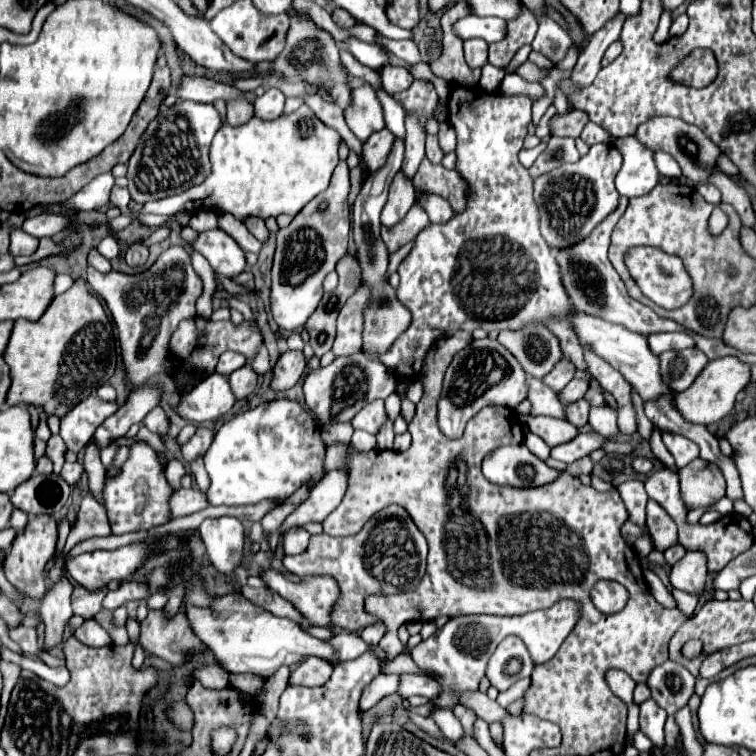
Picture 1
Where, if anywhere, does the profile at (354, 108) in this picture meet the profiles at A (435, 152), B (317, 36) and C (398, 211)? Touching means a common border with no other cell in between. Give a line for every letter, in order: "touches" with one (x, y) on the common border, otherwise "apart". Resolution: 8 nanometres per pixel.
A: apart
B: touches (349, 98)
C: apart

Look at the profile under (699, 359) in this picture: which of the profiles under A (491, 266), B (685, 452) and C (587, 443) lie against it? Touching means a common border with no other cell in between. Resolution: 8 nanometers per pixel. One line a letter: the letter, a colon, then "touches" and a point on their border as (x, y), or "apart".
A: touches (662, 379)
B: apart
C: apart

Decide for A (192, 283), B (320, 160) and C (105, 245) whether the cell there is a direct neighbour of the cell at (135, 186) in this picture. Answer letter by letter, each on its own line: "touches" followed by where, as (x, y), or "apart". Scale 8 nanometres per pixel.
A: apart
B: touches (195, 184)
C: apart

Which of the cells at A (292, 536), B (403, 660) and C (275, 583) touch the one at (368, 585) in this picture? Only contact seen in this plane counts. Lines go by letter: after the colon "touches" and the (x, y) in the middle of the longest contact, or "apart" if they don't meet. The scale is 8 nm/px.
A: touches (301, 552)
B: apart
C: touches (338, 591)

